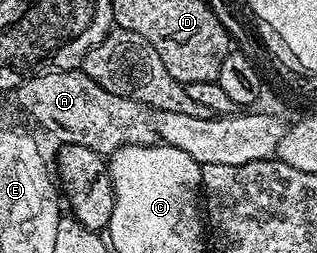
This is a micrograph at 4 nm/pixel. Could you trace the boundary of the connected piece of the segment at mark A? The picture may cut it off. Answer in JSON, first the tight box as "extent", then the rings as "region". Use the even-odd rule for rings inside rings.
{"extent":[16,69,156,157],"region":[[[55,69],[33,75],[16,88],[17,95],[19,105],[58,141],[84,145],[103,157],[113,155],[121,147],[154,143],[156,139],[152,115],[147,108],[131,99],[116,97],[116,93],[108,93],[108,89],[100,89],[81,69]]]}

